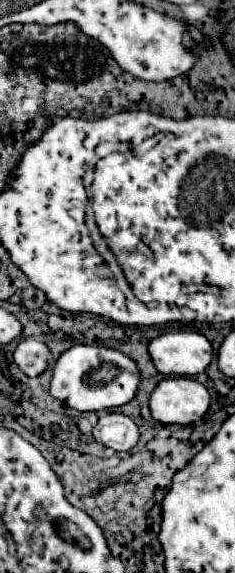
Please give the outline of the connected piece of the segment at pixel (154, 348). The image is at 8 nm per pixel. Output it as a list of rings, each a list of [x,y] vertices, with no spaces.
[[[167,332],[151,340],[149,354],[161,374],[195,376],[209,366],[213,346],[199,332]]]

